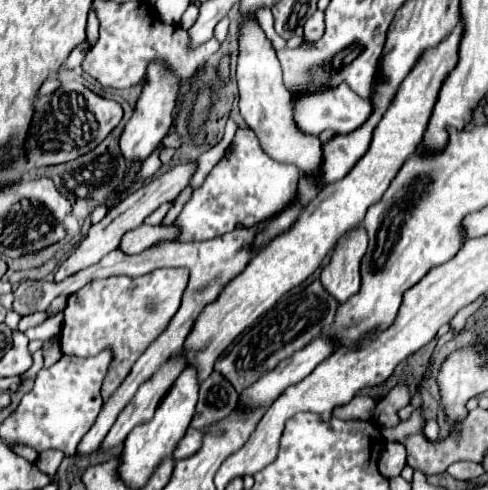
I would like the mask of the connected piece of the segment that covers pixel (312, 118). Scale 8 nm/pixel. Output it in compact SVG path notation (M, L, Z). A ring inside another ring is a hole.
M340 83L338 87L314 87L308 91L300 91L296 97L292 97L292 109L294 109L294 123L298 125L298 129L306 135L318 137L322 131L328 129L334 133L354 131L372 113L372 103L368 99L360 99L346 83Z

